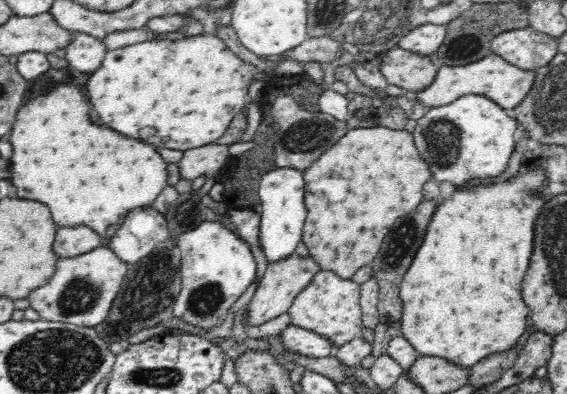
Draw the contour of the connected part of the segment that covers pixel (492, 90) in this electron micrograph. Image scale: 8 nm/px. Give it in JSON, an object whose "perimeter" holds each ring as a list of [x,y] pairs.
{"perimeter":[[[489,54],[479,61],[474,61],[469,65],[460,65],[459,67],[449,67],[448,65],[438,64],[438,71],[429,87],[415,92],[411,100],[417,100],[425,106],[426,111],[431,108],[438,108],[452,104],[453,101],[469,94],[477,94],[489,98],[497,106],[511,112],[527,97],[531,89],[536,72],[525,71],[517,68],[515,65],[508,64],[501,56]]]}

